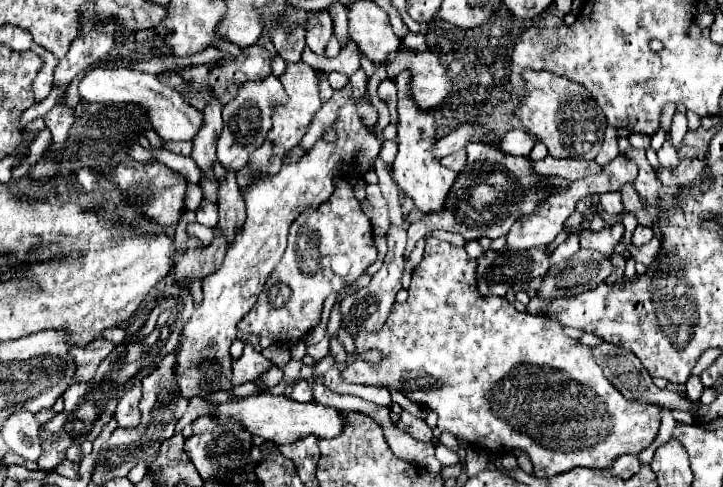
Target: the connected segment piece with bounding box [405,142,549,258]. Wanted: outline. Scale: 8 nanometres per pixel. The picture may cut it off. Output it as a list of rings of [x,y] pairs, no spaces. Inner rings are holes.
[[[469,142],[467,150],[467,164],[463,172],[457,176],[457,182],[447,196],[447,206],[443,214],[423,216],[421,222],[411,224],[407,234],[407,250],[405,258],[415,248],[417,240],[427,238],[433,230],[447,230],[459,232],[467,240],[477,240],[481,236],[499,238],[511,230],[511,224],[517,222],[523,214],[531,214],[531,210],[549,194],[547,190],[539,190],[537,184],[545,180],[531,170],[529,158],[525,156],[509,156],[503,154],[497,146],[489,146],[483,142]]]

